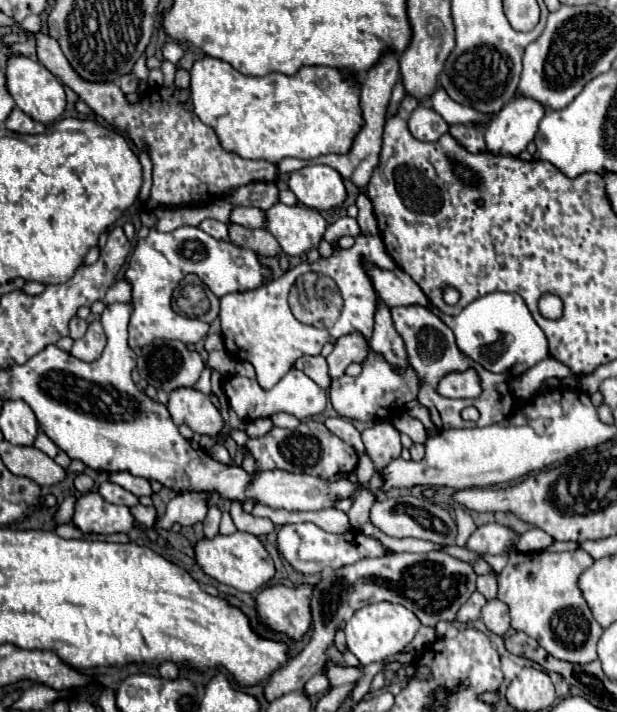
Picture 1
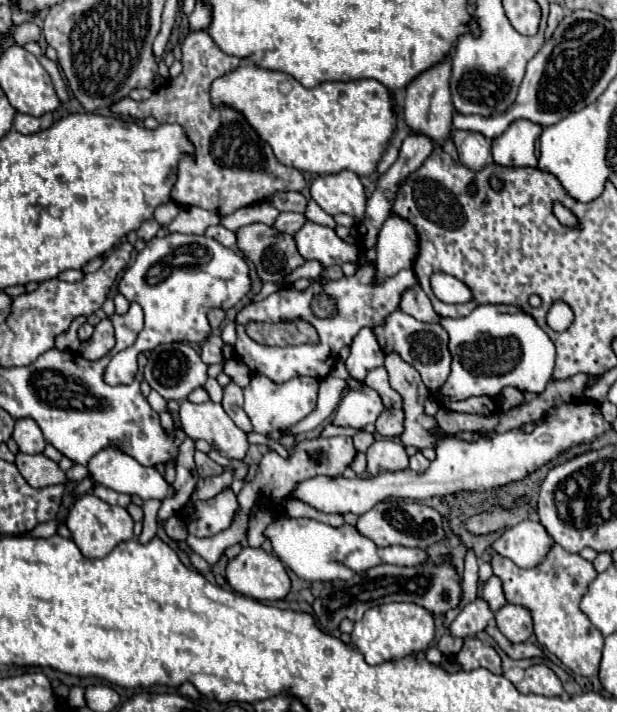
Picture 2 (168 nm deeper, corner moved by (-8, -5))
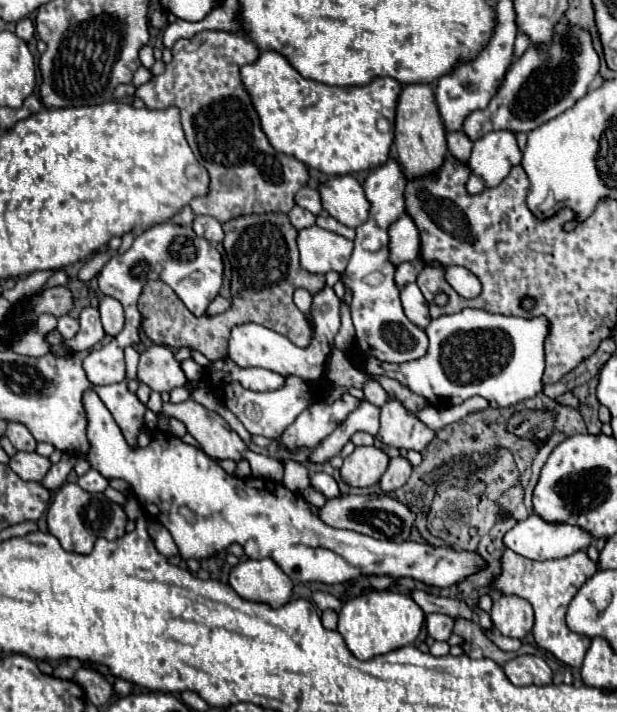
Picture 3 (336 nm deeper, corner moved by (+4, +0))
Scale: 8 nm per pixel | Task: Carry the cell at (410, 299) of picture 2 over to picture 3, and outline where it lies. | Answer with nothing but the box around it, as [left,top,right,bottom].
[400,284,430,328]

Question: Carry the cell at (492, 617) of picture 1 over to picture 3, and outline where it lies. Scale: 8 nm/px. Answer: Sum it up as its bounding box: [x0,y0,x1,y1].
[490,596,534,640]

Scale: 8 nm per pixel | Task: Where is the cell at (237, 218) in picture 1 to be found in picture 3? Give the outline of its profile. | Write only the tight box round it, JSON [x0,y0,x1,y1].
[288,206,316,230]

